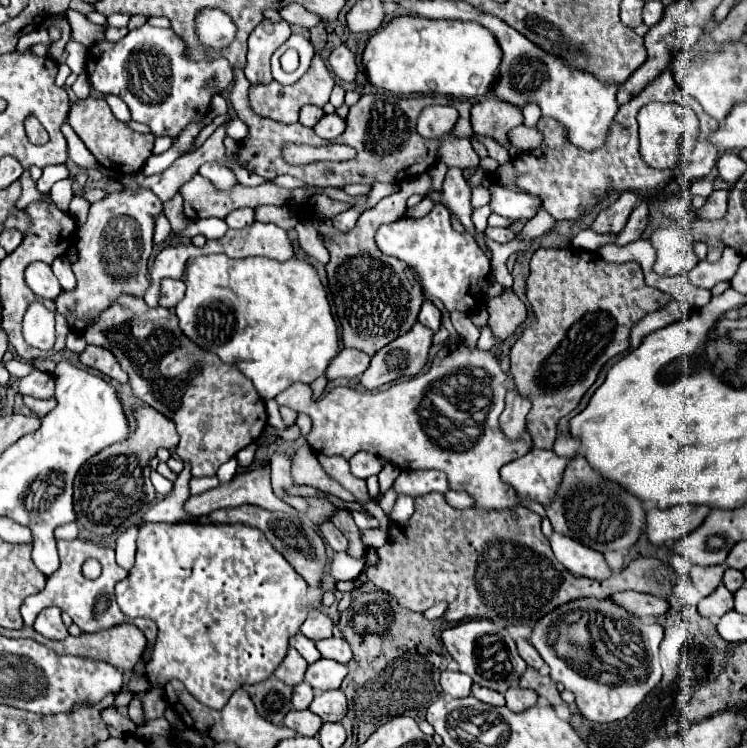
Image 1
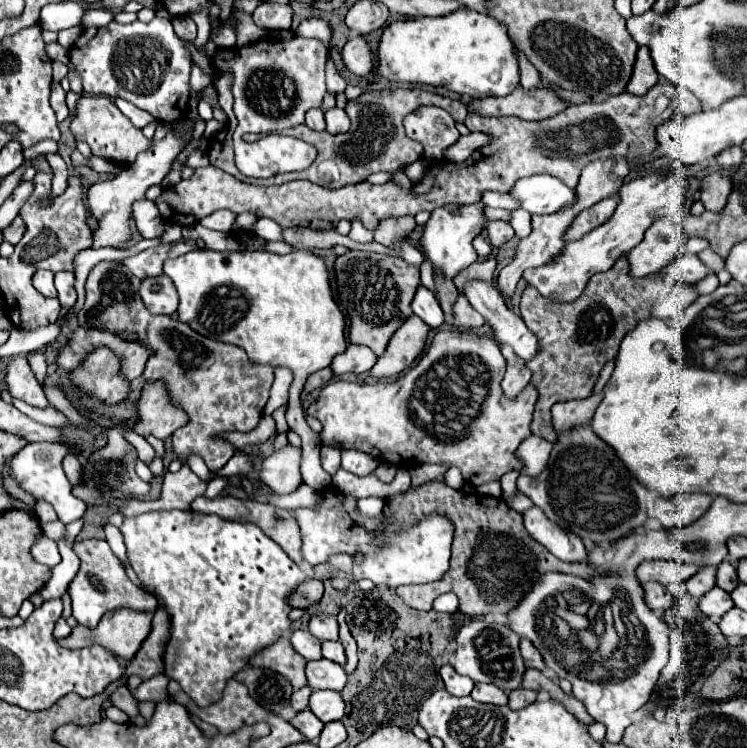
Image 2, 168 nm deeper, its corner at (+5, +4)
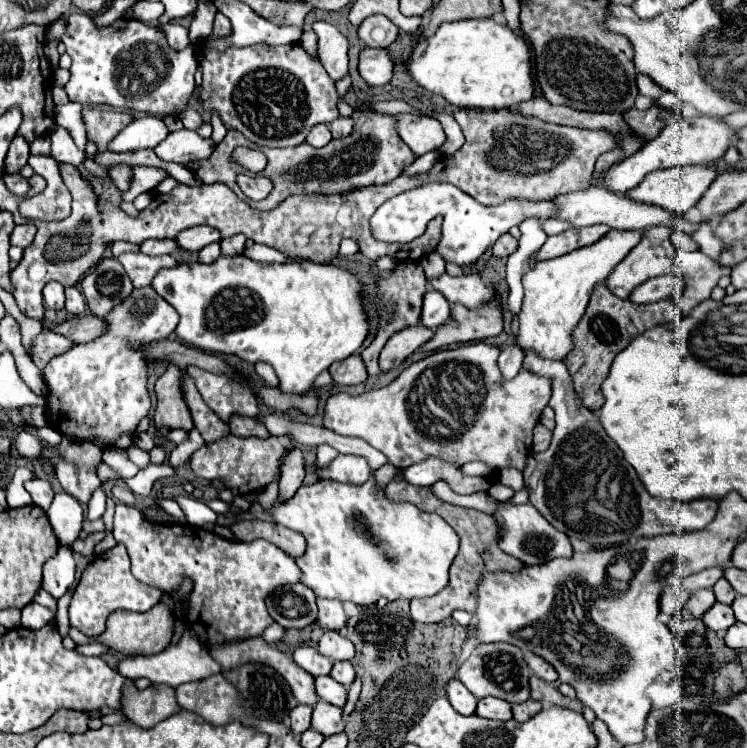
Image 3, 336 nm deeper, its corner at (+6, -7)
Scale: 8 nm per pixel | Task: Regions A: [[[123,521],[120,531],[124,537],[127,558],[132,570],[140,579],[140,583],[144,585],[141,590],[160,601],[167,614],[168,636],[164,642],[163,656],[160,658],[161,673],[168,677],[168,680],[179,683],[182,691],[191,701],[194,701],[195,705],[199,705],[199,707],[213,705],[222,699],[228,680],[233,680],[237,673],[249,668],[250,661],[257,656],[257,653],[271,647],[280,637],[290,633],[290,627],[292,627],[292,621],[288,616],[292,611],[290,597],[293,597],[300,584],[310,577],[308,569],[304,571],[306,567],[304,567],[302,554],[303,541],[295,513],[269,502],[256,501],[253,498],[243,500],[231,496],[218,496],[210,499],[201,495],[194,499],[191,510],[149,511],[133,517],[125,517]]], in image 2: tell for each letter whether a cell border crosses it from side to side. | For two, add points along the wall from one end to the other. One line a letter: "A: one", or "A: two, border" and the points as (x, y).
A: two, border (191, 510), (217, 514), (229, 520), (252, 522), (295, 562), (303, 565)

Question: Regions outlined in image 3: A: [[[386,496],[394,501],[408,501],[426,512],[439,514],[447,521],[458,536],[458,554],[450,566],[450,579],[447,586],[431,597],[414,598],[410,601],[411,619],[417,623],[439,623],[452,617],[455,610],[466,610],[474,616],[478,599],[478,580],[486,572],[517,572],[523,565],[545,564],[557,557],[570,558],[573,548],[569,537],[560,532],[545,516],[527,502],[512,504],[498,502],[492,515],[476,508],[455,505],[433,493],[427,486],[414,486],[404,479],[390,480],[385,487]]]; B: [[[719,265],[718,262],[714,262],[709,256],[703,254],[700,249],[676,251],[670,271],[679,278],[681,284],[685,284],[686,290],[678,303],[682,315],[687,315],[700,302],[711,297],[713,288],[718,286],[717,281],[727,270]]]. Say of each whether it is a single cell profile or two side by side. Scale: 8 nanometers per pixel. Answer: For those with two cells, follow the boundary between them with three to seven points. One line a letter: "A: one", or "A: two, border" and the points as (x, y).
A: two, border (492, 514), (498, 527), (499, 537), (497, 546), (506, 553), (517, 557), (524, 564)
B: one

